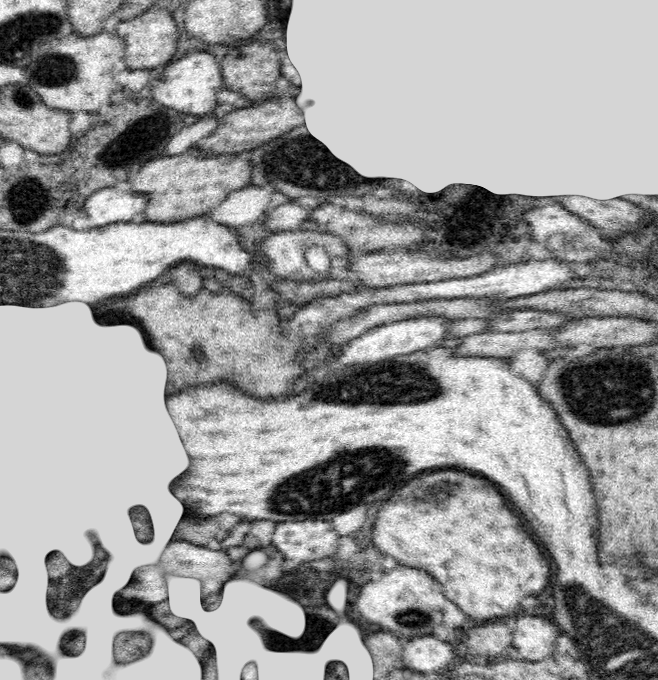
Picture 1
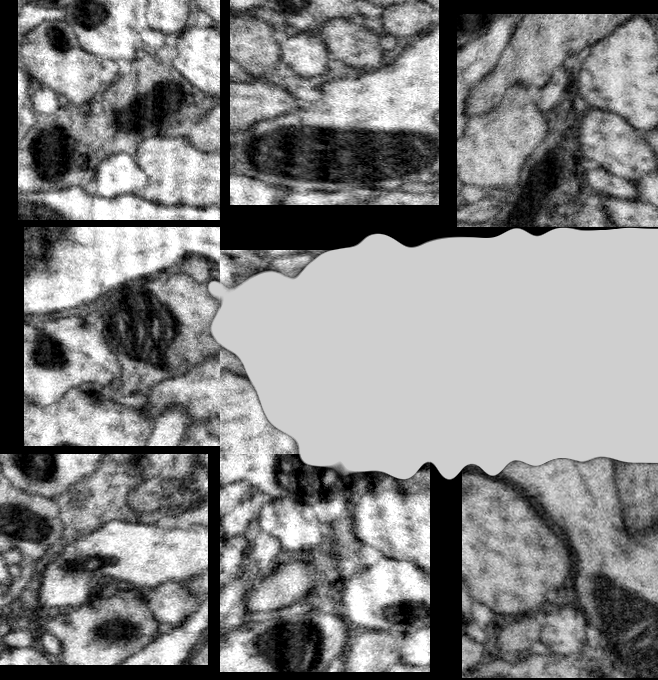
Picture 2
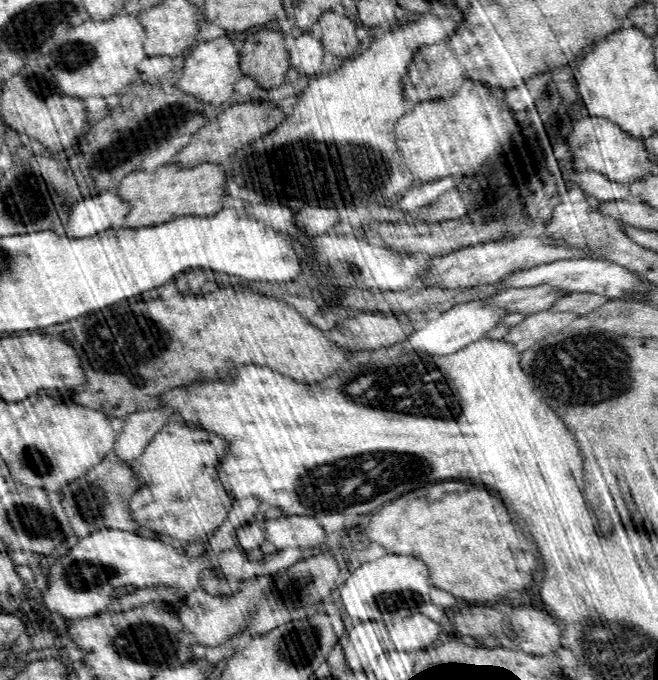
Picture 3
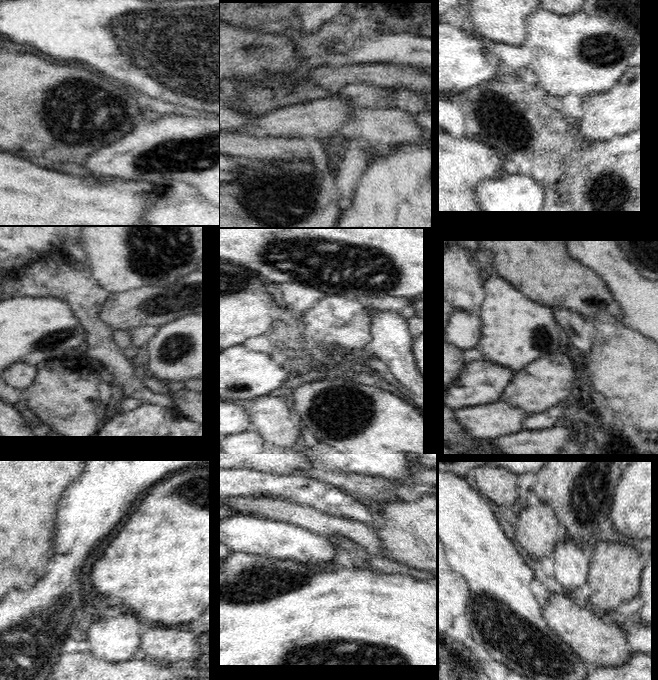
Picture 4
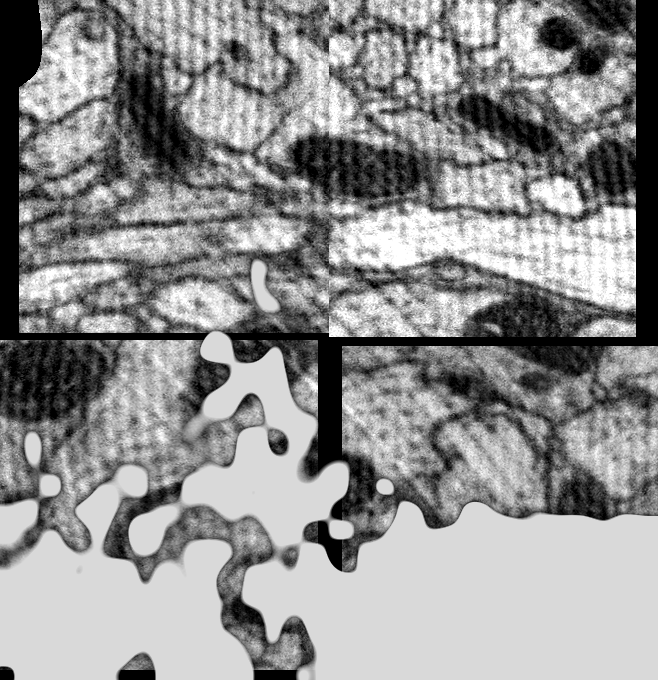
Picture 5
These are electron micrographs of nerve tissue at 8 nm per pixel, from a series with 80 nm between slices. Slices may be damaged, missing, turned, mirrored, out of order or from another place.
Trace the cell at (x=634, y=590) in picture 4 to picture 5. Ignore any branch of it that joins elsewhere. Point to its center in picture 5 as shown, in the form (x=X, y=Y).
(x=385, y=56)

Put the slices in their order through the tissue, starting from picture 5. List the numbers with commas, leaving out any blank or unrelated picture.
5, 3, 2, 1, 4

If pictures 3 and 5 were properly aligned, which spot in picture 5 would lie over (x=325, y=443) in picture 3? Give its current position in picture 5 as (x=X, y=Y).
(x=358, y=433)

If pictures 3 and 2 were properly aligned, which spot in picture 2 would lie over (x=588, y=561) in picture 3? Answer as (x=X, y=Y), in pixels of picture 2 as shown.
(x=614, y=546)

